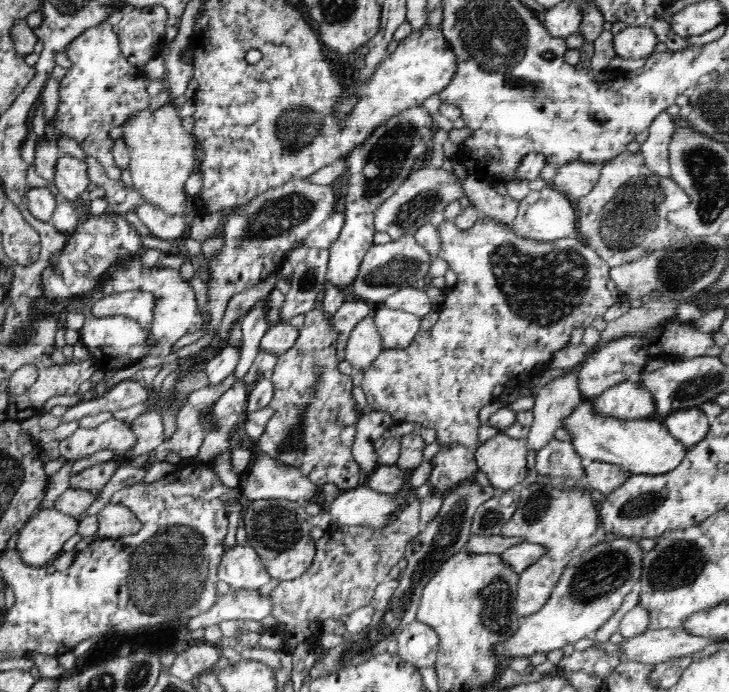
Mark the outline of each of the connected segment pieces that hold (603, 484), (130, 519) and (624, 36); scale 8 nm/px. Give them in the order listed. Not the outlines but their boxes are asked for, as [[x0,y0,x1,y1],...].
[[584,461,631,496],[97,503,141,539],[614,25,658,58]]

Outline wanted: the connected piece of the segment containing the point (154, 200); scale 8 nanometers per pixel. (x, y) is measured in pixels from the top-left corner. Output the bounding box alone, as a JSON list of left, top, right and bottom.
[122,100,199,214]

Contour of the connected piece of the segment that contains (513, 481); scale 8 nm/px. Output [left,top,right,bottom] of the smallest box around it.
[474,431,528,491]

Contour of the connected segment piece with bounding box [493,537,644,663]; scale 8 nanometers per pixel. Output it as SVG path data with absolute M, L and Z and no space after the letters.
M626 537L601 541L565 566L552 594L538 612L525 617L507 642L497 645L493 654L500 662L515 657L530 657L537 652L550 653L588 638L622 606L626 594L636 589L642 574L642 548Z

